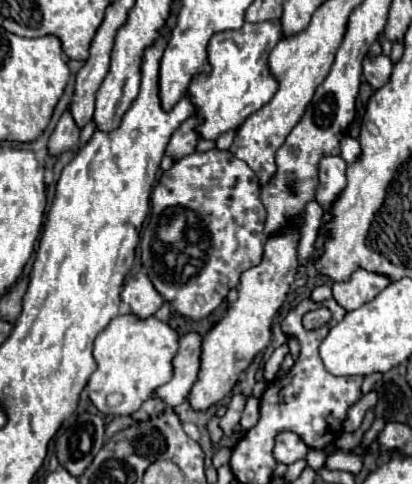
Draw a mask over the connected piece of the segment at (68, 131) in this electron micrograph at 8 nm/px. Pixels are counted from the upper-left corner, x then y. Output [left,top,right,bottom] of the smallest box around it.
[48,112,80,154]

